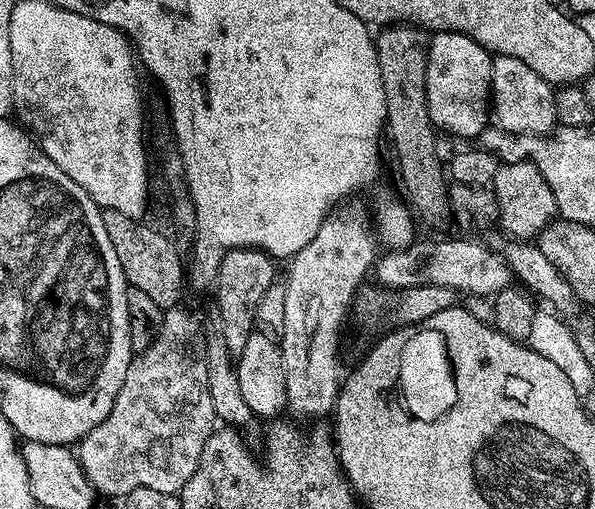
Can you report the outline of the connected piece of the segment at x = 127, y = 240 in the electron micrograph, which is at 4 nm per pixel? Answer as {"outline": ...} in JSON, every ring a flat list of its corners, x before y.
{"outline":[[104,209,101,216,107,237,111,237,111,245,115,245,119,265,123,265,126,284,147,293,147,297,162,309,178,306,182,302,181,290,187,287,187,267,184,262,181,264,176,245,155,228,148,227,148,222,123,217,123,213,115,209]]}

